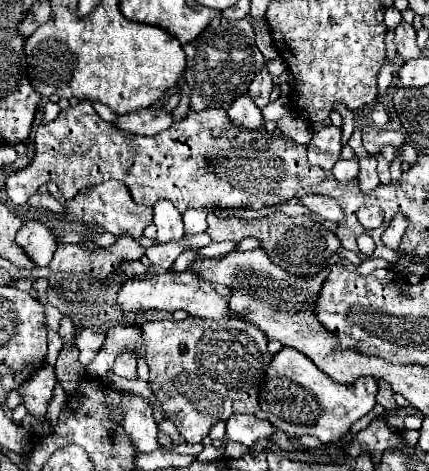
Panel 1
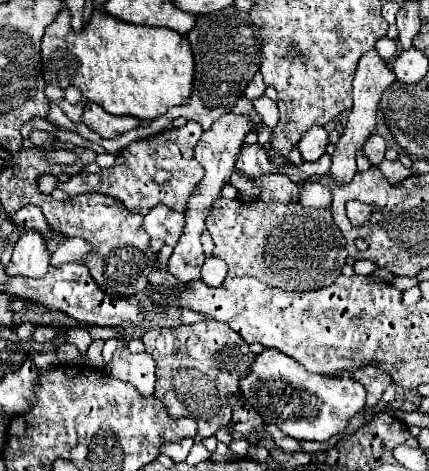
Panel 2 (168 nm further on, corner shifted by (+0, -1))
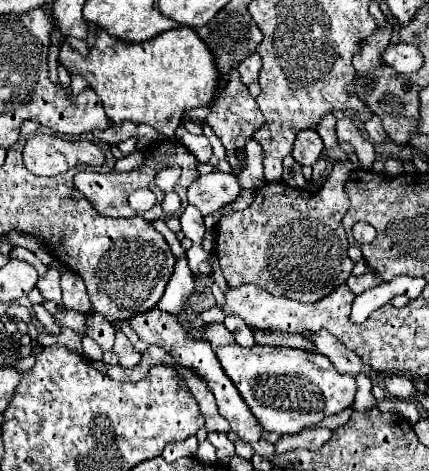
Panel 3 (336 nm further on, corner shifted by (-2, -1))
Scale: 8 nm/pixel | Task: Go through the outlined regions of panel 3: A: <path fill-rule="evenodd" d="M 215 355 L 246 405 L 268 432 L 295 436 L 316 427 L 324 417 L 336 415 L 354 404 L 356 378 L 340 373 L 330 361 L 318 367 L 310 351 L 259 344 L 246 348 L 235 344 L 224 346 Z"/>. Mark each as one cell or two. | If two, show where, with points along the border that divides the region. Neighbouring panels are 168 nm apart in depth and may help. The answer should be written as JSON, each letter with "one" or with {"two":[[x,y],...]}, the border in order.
{"A":"one"}

